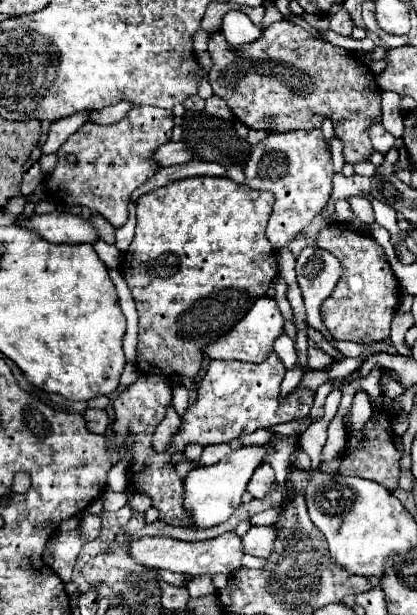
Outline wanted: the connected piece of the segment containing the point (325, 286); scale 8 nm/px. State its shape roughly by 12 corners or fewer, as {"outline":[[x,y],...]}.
{"outline":[[307,246],[297,256],[297,282],[307,324],[323,332],[319,308],[341,276],[331,252]]}

